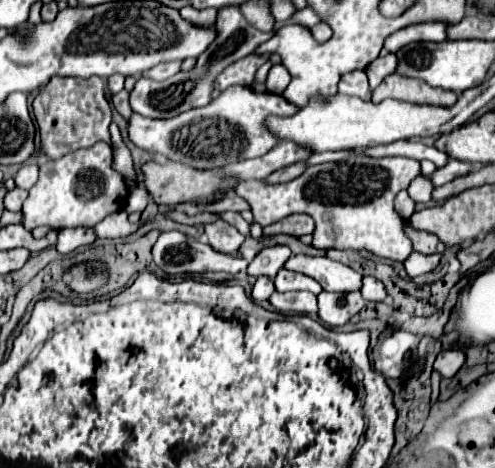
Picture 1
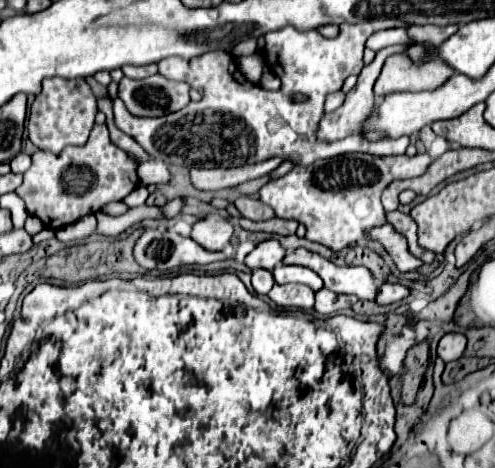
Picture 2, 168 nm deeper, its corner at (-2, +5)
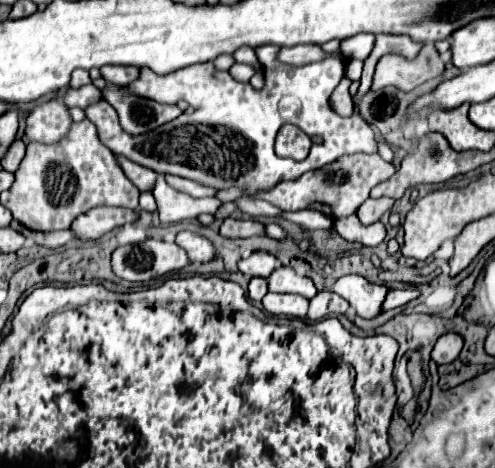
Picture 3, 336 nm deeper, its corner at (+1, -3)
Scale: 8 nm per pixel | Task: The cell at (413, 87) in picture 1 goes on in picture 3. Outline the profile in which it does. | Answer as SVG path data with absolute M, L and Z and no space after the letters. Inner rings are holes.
M428 42L414 60L402 58L398 54L382 56L374 72L372 90L394 86L400 88L402 92L410 92L428 80L440 78L442 72L444 62L436 52L434 44Z

